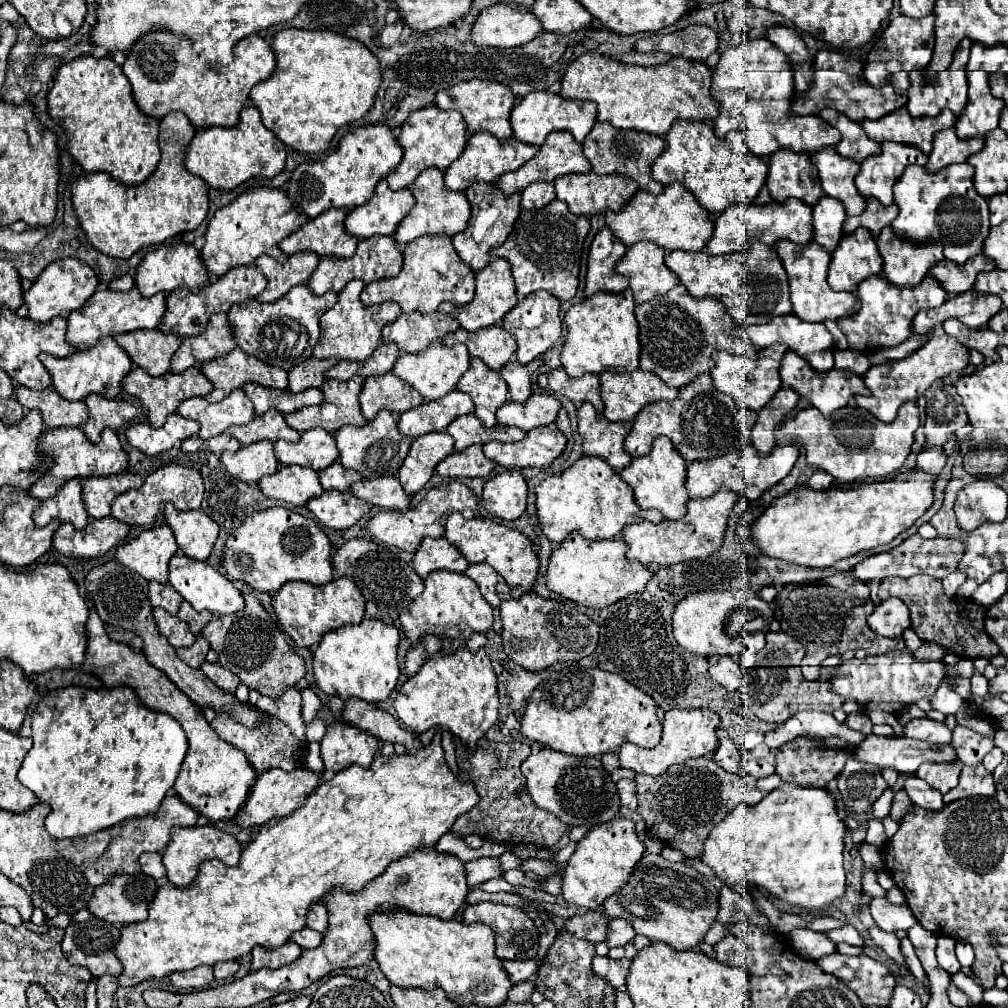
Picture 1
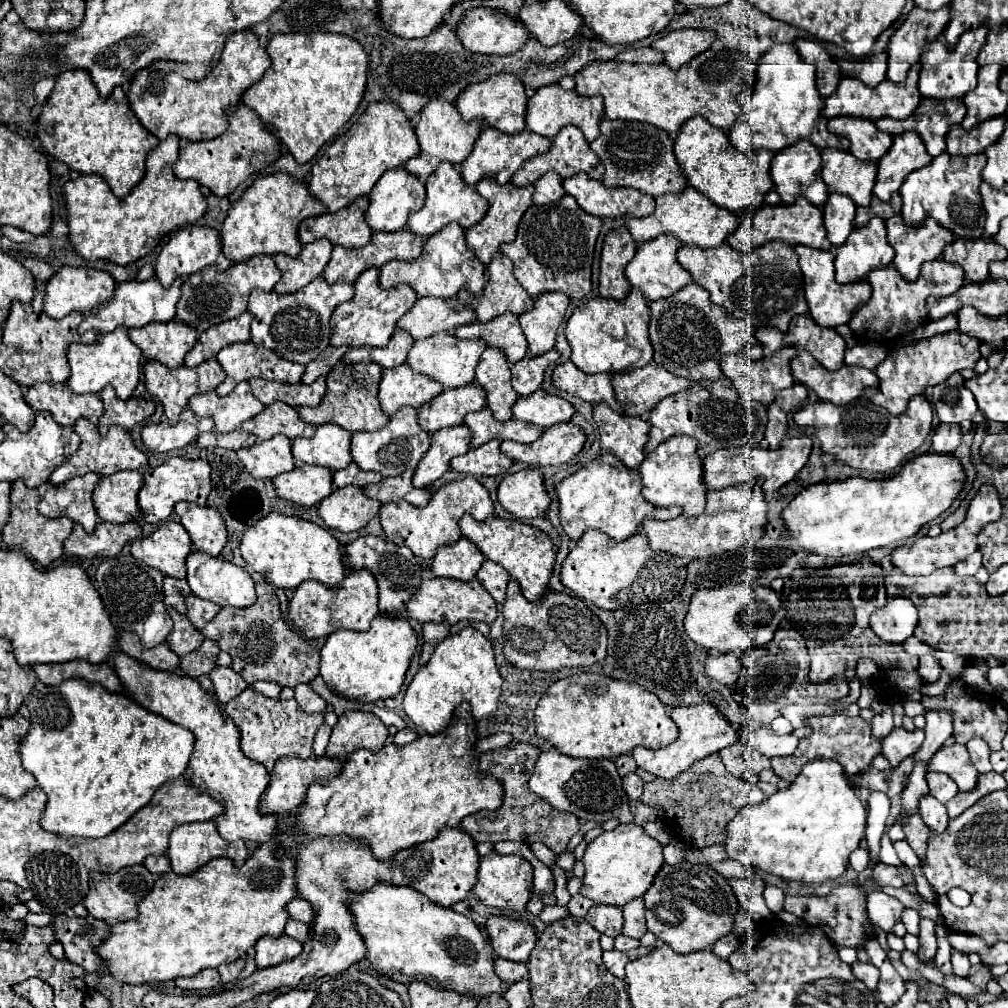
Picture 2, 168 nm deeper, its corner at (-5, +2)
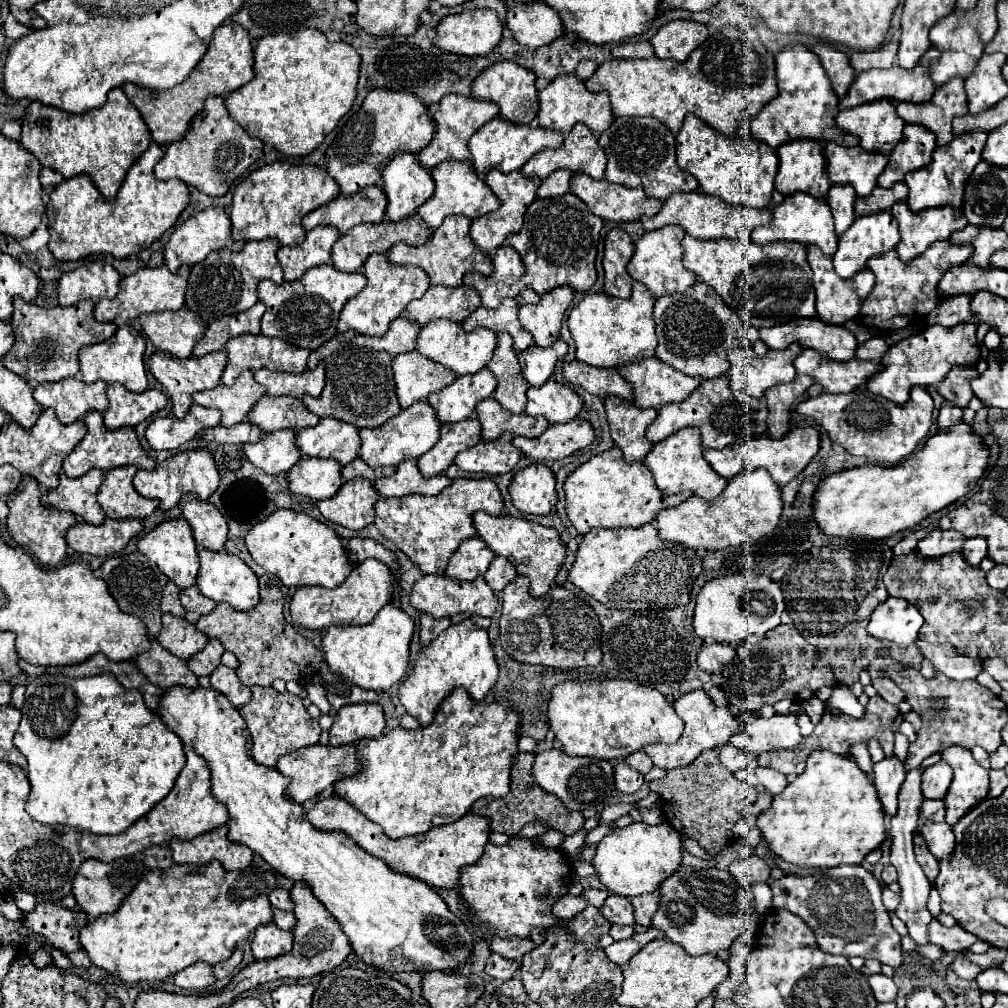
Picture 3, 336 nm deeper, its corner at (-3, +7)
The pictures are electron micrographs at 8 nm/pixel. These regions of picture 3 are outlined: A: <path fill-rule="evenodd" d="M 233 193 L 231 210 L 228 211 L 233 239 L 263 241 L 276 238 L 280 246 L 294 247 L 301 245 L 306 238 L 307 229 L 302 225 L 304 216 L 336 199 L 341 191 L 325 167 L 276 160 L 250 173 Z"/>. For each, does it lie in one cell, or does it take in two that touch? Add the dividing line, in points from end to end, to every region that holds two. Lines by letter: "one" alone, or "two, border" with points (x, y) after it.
A: one

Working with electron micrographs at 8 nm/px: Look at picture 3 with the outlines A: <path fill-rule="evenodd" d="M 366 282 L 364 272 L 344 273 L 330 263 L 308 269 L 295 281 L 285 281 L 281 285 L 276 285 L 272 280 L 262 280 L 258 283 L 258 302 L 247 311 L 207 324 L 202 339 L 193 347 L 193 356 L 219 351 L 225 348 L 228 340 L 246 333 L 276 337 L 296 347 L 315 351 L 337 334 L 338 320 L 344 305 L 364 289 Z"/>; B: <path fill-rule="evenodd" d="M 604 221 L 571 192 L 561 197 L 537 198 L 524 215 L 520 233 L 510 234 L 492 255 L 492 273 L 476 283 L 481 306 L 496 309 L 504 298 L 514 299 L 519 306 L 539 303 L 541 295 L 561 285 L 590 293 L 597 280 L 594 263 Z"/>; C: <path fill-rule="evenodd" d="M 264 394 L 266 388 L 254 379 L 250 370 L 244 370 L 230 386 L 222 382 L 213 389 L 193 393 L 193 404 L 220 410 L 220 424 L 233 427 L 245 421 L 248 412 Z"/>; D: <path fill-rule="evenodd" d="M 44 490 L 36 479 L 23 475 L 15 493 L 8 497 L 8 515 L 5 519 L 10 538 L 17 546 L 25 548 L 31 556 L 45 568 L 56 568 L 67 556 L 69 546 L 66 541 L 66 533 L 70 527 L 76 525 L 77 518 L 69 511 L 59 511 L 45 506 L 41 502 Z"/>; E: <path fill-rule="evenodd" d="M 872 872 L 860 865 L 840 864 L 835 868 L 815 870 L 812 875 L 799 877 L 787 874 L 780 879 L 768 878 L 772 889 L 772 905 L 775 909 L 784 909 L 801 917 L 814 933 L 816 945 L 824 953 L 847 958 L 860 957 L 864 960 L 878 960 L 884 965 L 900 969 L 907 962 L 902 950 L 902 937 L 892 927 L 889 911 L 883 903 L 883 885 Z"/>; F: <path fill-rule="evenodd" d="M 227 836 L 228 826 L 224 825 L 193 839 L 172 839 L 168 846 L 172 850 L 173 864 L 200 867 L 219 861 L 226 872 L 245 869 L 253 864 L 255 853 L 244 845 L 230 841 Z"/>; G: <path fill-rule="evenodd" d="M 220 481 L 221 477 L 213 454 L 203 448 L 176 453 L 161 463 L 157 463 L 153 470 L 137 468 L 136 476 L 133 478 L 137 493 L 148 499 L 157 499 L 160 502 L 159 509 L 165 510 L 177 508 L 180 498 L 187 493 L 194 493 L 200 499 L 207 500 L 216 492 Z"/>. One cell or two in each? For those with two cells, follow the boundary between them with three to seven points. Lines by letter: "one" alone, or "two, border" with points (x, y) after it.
A: two, border (258, 300), (265, 306), (260, 319), (261, 333)
B: two, border (506, 243), (521, 257), (524, 273), (520, 279), (540, 295)
C: one
D: one
E: one
F: one
G: one

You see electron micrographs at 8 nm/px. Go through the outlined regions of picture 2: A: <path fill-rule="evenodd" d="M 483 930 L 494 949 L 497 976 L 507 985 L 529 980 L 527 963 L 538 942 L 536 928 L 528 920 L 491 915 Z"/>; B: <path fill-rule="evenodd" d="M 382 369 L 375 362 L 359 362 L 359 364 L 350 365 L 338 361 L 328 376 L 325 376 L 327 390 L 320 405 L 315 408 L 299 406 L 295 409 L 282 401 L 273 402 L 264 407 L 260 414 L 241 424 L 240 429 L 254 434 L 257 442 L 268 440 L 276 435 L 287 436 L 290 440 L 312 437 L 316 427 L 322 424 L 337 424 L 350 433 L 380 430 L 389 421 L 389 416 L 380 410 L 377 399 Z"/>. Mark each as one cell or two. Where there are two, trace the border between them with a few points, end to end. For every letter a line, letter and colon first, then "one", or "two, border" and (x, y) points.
A: two, border (495, 957), (504, 957), (507, 960), (523, 961), (526, 963)
B: two, border (297, 409), (297, 415), (303, 421), (315, 427)

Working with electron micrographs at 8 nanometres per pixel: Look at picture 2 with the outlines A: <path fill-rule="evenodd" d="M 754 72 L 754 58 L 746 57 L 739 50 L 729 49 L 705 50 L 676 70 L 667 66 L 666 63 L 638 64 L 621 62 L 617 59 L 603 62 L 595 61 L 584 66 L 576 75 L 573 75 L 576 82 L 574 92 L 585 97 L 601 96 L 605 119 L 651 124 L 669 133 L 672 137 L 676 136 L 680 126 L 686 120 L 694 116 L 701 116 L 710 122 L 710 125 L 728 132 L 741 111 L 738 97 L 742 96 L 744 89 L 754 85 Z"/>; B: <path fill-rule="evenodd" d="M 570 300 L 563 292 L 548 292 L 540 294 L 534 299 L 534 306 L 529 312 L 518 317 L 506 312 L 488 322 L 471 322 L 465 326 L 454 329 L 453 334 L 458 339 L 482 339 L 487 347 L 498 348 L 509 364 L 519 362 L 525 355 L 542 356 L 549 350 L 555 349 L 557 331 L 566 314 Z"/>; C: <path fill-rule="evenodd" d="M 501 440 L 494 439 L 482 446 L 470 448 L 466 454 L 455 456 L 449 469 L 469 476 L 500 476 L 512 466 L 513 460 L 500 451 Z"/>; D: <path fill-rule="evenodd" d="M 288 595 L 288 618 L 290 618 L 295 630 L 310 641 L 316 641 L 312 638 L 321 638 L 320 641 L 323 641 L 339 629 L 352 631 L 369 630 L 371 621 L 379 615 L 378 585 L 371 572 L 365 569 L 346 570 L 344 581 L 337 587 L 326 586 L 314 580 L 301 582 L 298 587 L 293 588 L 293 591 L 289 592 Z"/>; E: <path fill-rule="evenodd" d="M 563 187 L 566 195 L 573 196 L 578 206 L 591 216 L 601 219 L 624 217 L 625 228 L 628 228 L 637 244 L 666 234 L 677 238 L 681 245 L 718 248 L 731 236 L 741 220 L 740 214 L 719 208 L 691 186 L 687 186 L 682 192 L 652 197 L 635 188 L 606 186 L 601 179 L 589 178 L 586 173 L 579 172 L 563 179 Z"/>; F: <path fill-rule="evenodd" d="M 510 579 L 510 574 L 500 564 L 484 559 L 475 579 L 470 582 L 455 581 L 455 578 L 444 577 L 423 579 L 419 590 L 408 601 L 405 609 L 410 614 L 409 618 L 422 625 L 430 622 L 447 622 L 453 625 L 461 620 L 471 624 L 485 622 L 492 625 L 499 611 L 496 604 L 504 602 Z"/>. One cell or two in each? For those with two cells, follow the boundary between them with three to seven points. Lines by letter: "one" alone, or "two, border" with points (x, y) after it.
A: one
B: two, border (517, 317), (517, 322), (527, 342), (528, 353)
C: one
D: one
E: two, border (655, 197), (654, 208), (648, 215), (634, 216), (627, 214), (624, 217)
F: two, border (475, 579), (486, 591), (496, 603)

